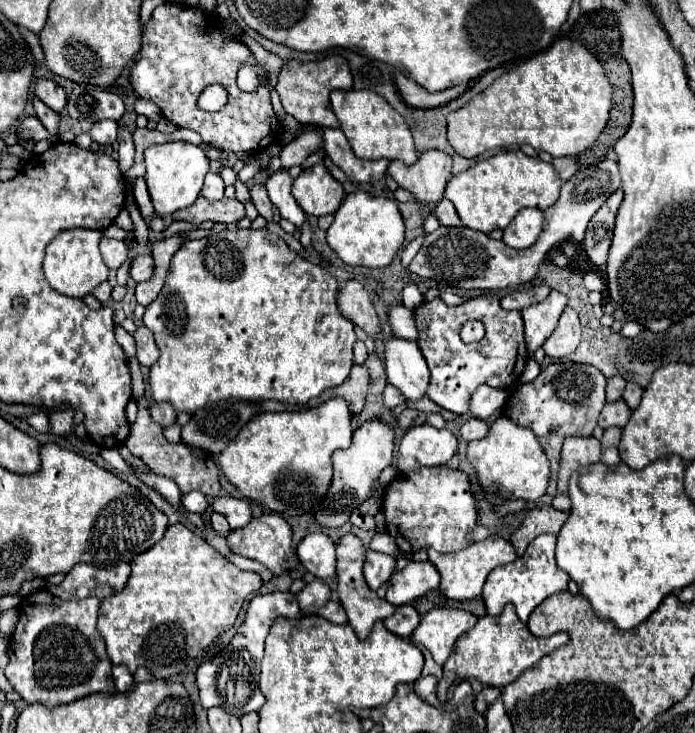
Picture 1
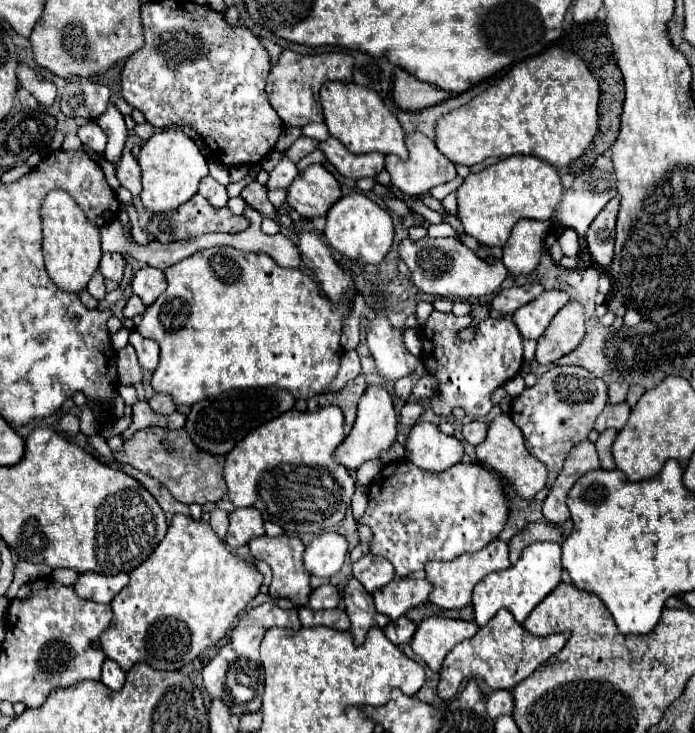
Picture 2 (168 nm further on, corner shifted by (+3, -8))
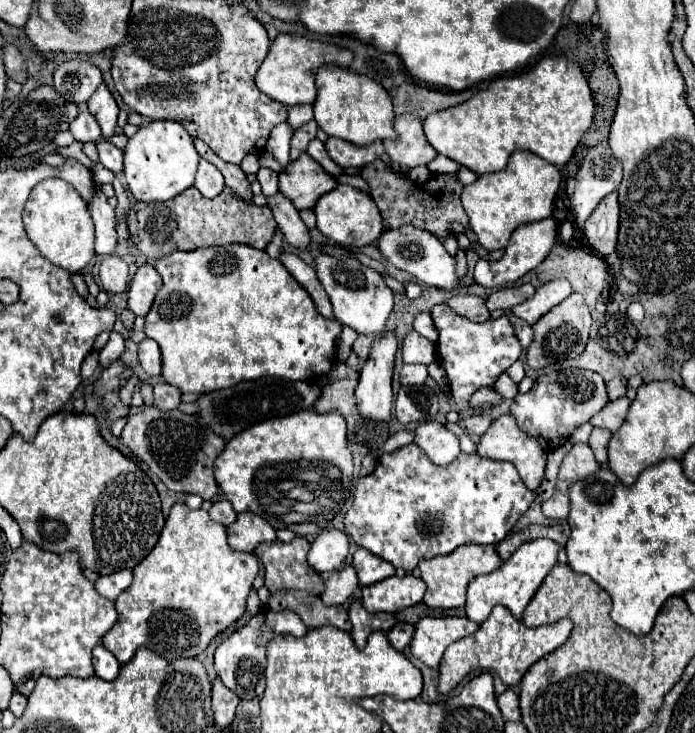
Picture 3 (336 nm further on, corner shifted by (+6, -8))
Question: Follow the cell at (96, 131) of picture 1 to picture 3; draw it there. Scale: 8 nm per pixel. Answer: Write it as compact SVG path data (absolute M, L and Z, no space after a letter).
M87 110L79 112L79 116L71 122L69 132L75 136L77 142L97 142L101 138L99 124L95 122L95 118Z

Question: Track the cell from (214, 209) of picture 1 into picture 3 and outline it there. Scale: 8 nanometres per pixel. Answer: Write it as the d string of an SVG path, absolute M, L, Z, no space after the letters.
M197 188L185 190L171 202L159 202L159 206L143 206L141 202L129 210L129 232L137 248L149 258L163 258L175 250L195 250L203 246L225 246L231 242L249 244L253 248L265 248L277 228L269 206L247 204L233 194L219 194L217 198L205 198Z

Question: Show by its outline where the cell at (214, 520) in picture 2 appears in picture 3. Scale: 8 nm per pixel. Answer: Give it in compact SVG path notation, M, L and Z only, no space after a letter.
M219 500L219 502L215 502L215 504L211 506L209 516L211 516L211 520L217 522L217 524L231 526L231 524L235 522L235 518L237 518L237 512L233 510L233 506L231 506L227 500Z

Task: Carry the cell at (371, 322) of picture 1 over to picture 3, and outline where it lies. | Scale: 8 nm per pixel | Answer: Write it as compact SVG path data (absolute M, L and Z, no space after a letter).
M275 194L269 198L269 208L273 210L275 222L281 226L285 240L299 250L307 250L311 236L307 226L303 224L297 208L283 196L283 194Z

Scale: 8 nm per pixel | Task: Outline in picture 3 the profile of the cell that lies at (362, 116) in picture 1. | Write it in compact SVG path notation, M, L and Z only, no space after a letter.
M321 66L317 76L317 100L313 104L315 122L327 136L335 136L347 140L355 146L369 146L377 140L395 140L397 134L393 130L393 106L387 92L383 92L375 80L355 74L347 68L337 66Z

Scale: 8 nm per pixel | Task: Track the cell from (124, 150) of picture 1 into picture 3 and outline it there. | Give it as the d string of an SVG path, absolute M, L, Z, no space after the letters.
M99 86L99 90L89 98L87 106L91 104L89 112L91 116L95 116L95 120L99 122L101 126L101 132L103 132L103 138L109 140L113 134L115 134L115 128L117 128L117 114L119 114L119 108L111 96L111 92L107 90L107 86Z

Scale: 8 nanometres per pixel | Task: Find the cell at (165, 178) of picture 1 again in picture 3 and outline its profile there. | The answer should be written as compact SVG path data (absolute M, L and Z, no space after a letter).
M157 120L139 128L125 148L125 178L131 194L139 202L165 202L185 192L195 182L199 154L193 138L175 120Z

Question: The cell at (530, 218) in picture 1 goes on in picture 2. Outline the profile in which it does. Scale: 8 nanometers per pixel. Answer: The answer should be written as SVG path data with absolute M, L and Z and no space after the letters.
M522 219L514 226L506 246L502 248L502 262L510 274L530 274L542 256L544 236L551 231L552 222Z

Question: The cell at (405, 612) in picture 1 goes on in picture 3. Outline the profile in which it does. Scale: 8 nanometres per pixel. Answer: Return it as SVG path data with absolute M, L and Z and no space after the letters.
M397 622L389 632L387 632L387 638L389 642L393 644L395 650L405 650L413 638L413 630L415 626L411 624L405 624L405 622Z

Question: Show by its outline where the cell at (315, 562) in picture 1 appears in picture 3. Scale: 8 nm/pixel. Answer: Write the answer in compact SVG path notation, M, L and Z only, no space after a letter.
M325 530L313 540L307 562L315 572L325 574L339 570L343 566L347 552L349 552L347 534L341 530Z

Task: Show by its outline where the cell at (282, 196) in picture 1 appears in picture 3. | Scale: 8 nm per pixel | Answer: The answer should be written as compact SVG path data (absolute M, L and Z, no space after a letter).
M283 122L283 124L275 126L275 130L271 130L271 138L265 146L265 152L271 154L283 168L291 162L291 156L289 156L291 134L293 134L293 130L287 126L287 122Z

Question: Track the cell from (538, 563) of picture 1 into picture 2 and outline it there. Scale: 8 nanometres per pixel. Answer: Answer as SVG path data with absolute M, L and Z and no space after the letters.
M536 542L530 544L520 560L502 570L502 572L492 572L486 578L482 578L472 592L472 606L474 606L474 622L478 626L484 626L500 608L508 608L516 622L524 622L524 618L534 610L536 604L540 604L552 590L554 586L560 584L560 574L562 574L562 562L560 562L562 548L556 542Z

